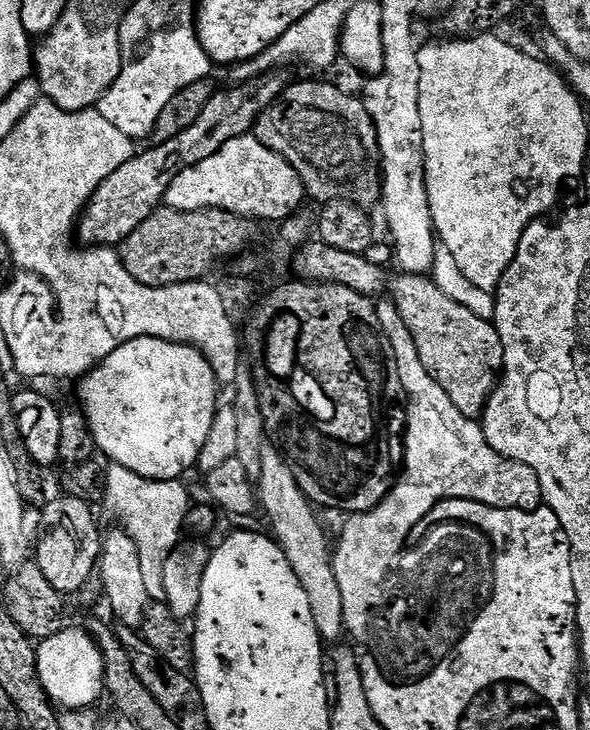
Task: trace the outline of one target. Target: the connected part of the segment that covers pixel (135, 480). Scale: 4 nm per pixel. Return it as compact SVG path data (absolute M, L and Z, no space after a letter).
M114 463L107 465L104 473L104 491L107 503L112 503L116 511L119 527L130 534L134 546L138 548L138 562L142 564L142 578L146 582L146 594L149 601L160 602L164 599L162 590L162 566L166 566L166 558L170 550L174 550L180 543L184 532L184 522L187 512L192 507L192 500L180 480L152 480L138 474L134 470L126 470L126 466L118 466Z

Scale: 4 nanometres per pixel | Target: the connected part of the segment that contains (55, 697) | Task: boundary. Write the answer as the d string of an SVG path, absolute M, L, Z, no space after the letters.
M65 626L58 634L39 641L36 673L49 700L64 710L93 707L97 703L95 700L105 695L102 654L96 641L83 627Z

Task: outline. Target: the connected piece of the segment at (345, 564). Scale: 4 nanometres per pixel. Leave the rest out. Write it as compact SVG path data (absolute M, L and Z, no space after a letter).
M384 298L376 304L378 322L382 322L382 330L392 347L392 360L398 362L398 378L402 378L404 395L406 397L406 424L408 433L404 436L404 473L393 483L387 498L369 512L358 512L347 517L344 529L340 532L340 541L334 544L332 565L334 578L338 578L338 586L350 601L350 610L344 613L344 627L354 628L354 620L364 620L366 606L374 602L378 594L376 576L382 577L382 572L394 562L398 550L406 542L406 538L434 510L436 504L444 500L473 500L491 508L517 508L518 510L534 510L544 504L542 486L538 482L538 474L530 466L517 460L508 460L490 446L484 437L484 429L473 417L462 414L454 402L446 395L446 390L430 378L426 366L422 366L422 358L418 354L418 346L414 346L414 338L410 338L410 330L406 330L406 322L402 322L402 314L393 306L391 299Z

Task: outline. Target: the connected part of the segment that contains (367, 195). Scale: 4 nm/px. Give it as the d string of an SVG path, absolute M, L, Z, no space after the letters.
M304 80L301 84L289 83L283 94L269 105L256 120L254 135L270 150L274 150L302 178L304 191L319 202L351 200L353 204L367 205L367 200L380 200L380 151L378 138L370 114L359 95L351 96L332 84L320 80Z

